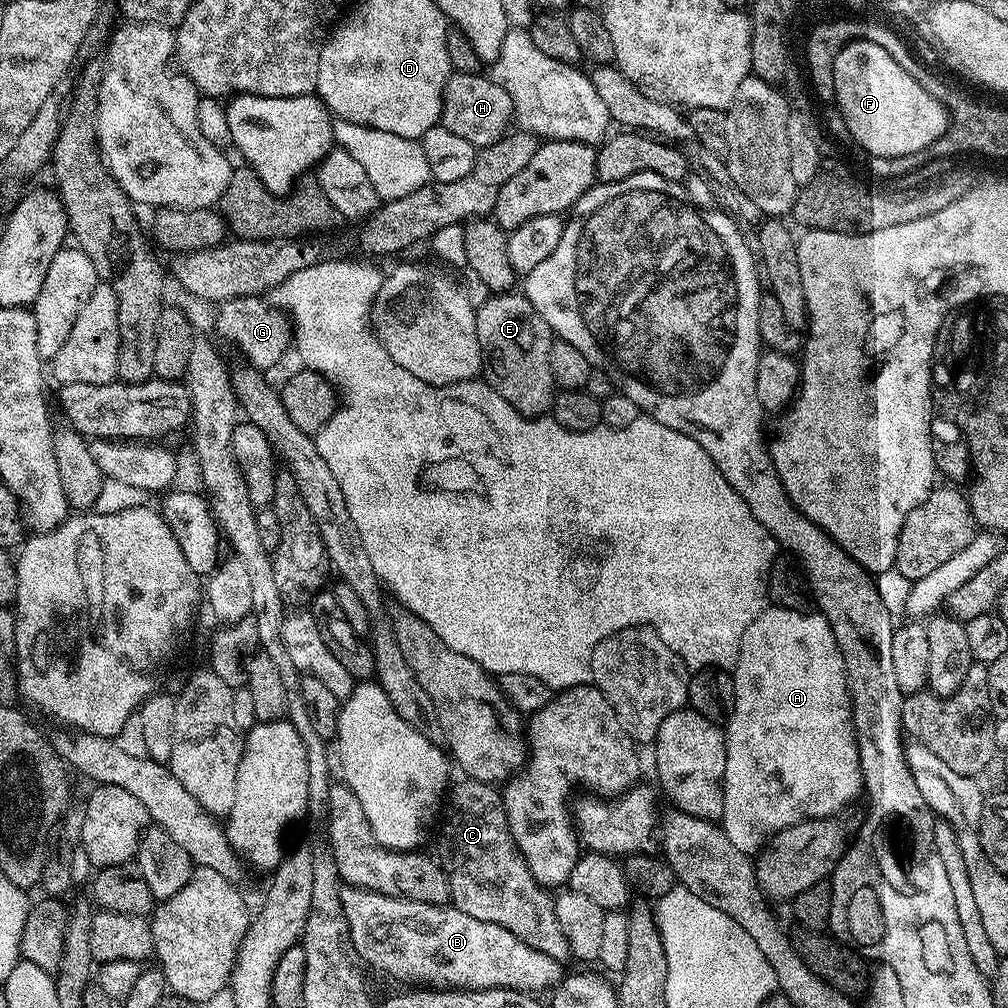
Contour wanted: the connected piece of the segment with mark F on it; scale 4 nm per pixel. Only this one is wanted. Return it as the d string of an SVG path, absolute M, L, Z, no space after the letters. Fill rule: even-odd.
M866 40L850 41L838 50L833 64L833 93L835 107L840 109L840 120L852 135L853 141L870 154L882 158L918 155L946 134L949 116L936 96L931 96L882 48Z

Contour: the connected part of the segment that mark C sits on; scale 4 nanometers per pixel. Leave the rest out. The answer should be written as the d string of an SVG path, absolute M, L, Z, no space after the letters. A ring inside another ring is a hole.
M460 778L446 792L440 828L438 863L448 883L451 907L510 930L514 938L564 962L570 953L558 926L553 893L530 874L508 829L503 795L493 785ZM444 820L444 825L443 824Z

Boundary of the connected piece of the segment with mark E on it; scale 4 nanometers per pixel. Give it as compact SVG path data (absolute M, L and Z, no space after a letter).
M519 291L501 292L487 298L476 308L478 346L484 359L482 379L524 416L545 415L552 407L554 395L550 374L552 328Z

